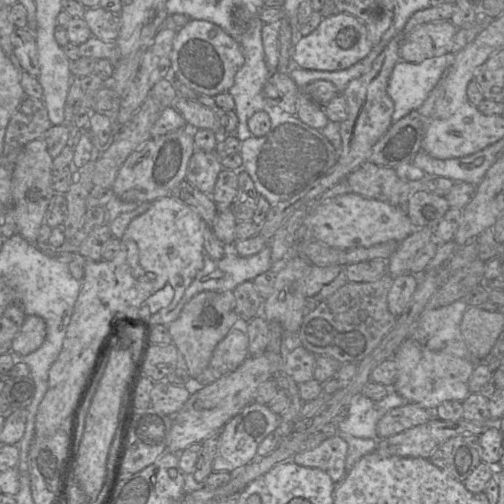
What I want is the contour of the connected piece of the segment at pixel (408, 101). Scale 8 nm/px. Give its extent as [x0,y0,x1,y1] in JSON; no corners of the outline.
[387,54,450,123]

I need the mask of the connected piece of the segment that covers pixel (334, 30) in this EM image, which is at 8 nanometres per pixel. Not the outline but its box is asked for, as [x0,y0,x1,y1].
[290,13,371,71]

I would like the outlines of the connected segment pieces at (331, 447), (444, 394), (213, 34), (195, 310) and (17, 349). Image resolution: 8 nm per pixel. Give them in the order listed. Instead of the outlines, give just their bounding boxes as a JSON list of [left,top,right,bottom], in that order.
[[292,434,347,483],[390,336,476,411],[170,19,244,97],[168,291,238,379],[11,316,46,356]]

